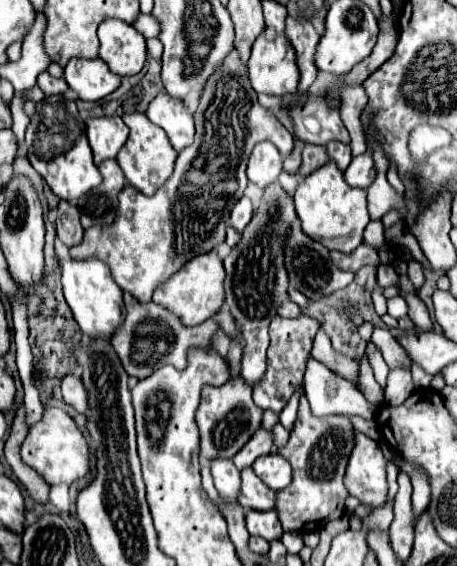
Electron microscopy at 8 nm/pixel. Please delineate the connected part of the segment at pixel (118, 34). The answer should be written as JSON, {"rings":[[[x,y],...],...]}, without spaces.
{"rings":[[[104,19],[98,27],[98,39],[100,39],[100,59],[104,59],[116,75],[136,75],[142,71],[146,63],[146,39],[134,31],[132,25],[122,23],[120,19]]]}

